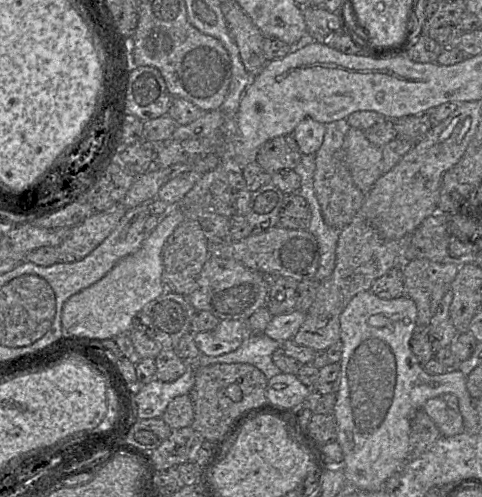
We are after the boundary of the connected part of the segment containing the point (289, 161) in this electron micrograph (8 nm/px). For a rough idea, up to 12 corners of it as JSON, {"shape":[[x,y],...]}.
{"shape":[[292,134],[267,141],[254,160],[270,175],[294,170],[302,152]]}

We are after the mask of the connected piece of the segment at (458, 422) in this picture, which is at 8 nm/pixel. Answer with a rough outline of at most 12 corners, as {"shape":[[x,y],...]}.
{"shape":[[442,397],[427,400],[422,410],[442,437],[464,432],[461,413]]}

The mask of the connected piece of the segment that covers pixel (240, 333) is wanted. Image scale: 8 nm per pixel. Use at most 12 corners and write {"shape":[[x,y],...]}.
{"shape":[[221,320],[196,333],[202,354],[236,350],[247,333],[246,321]]}

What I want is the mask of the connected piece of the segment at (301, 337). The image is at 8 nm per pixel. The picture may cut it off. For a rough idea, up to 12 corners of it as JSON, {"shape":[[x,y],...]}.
{"shape":[[358,213],[341,229],[333,273],[292,340],[339,343],[340,314],[391,268],[411,235],[382,238]]}

